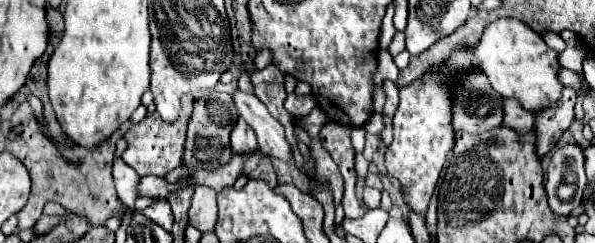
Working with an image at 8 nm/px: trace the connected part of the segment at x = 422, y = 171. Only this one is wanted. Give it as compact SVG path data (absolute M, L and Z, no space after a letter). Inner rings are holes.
M461 48L461 50L453 52L453 56L445 64L429 68L419 80L411 82L409 86L403 86L401 88L401 102L399 102L399 108L393 116L395 132L393 132L393 142L385 152L385 166L387 166L389 176L395 176L403 186L407 186L407 192L403 194L405 204L409 208L413 208L415 212L421 212L421 214L427 212L427 204L429 204L433 188L439 180L439 174L441 174L441 168L445 164L447 152L453 148L451 102L447 98L447 82L451 82L451 78L447 78L447 74L451 74L451 70L459 70L459 66L479 66L479 62L475 62L475 56L473 56L471 48Z

